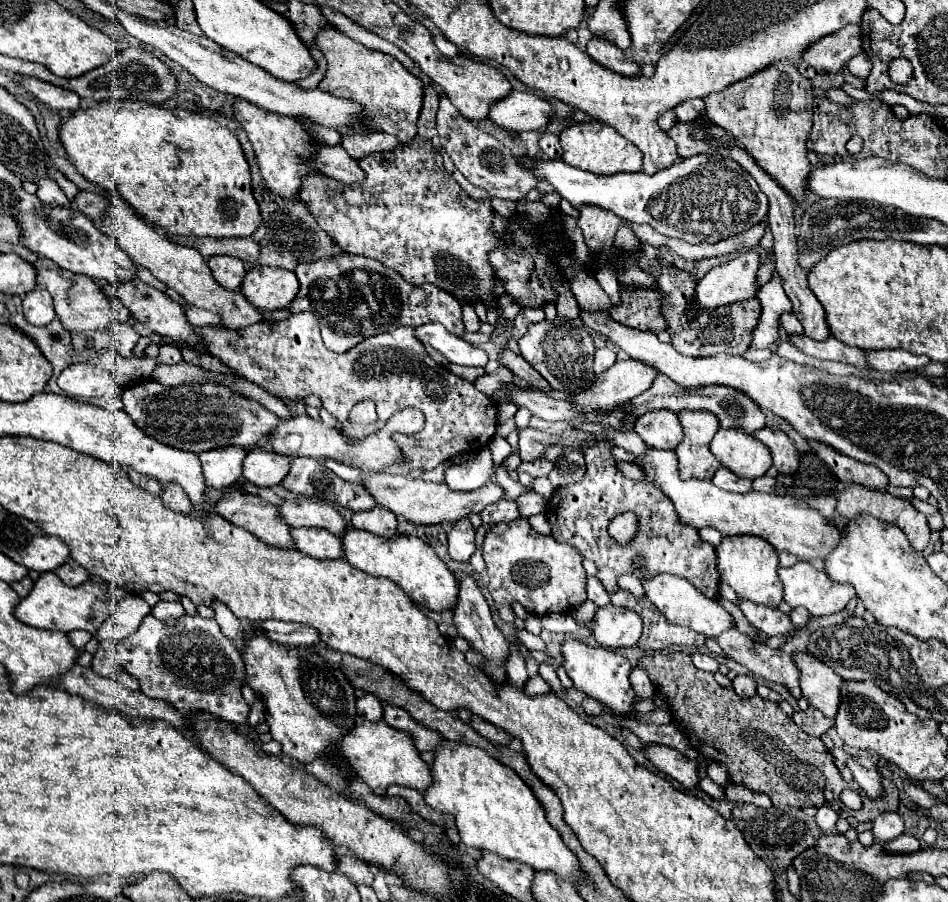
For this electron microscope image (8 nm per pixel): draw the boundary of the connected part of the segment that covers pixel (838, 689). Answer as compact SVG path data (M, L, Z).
M796 652L794 662L802 672L802 696L812 708L818 708L826 718L834 720L836 708L840 706L844 680L836 672L832 672L832 668L828 668L808 652Z

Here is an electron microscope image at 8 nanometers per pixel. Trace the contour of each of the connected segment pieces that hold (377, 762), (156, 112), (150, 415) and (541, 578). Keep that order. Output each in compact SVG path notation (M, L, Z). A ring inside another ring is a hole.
M360 722L352 732L340 740L340 754L352 766L352 772L362 776L362 780L372 788L374 794L386 794L394 784L426 792L432 784L432 768L420 758L420 752L412 748L412 736L406 732L396 732L388 724L380 722Z
M134 100L98 102L68 116L60 126L60 142L78 174L88 182L102 186L114 199L126 200L142 218L148 218L170 234L212 238L250 236L260 226L262 216L252 196L250 168L238 138L228 128L222 128L218 122L202 114L180 108L168 110L158 104Z
M144 380L144 382L128 386L122 394L122 400L124 400L126 414L148 436L152 436L158 442L168 444L172 448L194 452L194 454L200 454L200 452L206 452L212 448L224 448L224 446L240 446L246 452L250 452L250 450L258 448L260 440L268 440L268 436L272 434L272 428L276 428L276 424L280 422L280 418L274 412L270 412L266 406L262 406L260 402L246 398L242 394L236 394L226 386L212 386L212 384L204 384L200 388L184 388L184 386L168 388L168 386L162 386L160 382Z
M518 518L512 522L504 522L498 524L494 528L490 528L486 532L486 540L484 540L484 562L486 562L486 570L490 576L490 584L488 590L494 598L494 604L498 608L498 614L502 616L504 622L512 624L512 602L520 602L528 612L544 616L544 614L552 614L552 612L570 612L570 608L578 608L584 600L586 600L586 572L582 568L582 556L580 552L576 552L576 548L568 546L568 544L560 544L556 542L552 536L542 536L538 534L530 522L526 518Z

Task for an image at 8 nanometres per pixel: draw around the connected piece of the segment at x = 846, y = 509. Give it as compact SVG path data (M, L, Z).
M848 484L840 494L838 494L838 514L844 518L844 520L852 520L856 516L874 516L882 522L890 522L890 524L898 524L908 542L912 544L914 550L922 552L926 546L928 546L928 540L930 540L930 528L926 524L926 516L922 512L918 512L910 502L904 502L902 498L896 498L892 496L890 492L882 492L882 490L874 490L874 488L866 488L866 486L858 486L858 484Z

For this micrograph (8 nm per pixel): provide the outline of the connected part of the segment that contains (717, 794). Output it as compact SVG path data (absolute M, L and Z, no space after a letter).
M698 764L698 774L700 774L698 788L700 788L700 790L704 790L706 794L710 794L712 798L722 798L722 796L724 796L724 788L722 788L722 786L718 786L716 782L712 782L712 780L710 780L710 776L708 776L706 768L708 768L706 764Z

